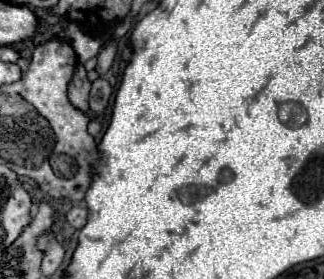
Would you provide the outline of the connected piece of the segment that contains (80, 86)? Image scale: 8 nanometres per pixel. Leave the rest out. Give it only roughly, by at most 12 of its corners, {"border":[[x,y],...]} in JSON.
{"border":[[79,63],[69,83],[69,99],[77,109],[89,111],[91,81]]}

